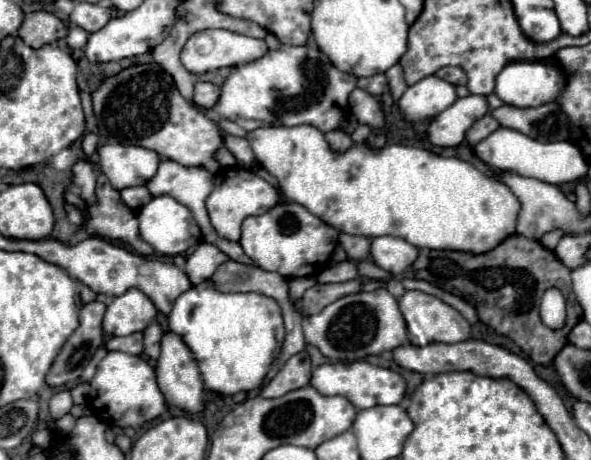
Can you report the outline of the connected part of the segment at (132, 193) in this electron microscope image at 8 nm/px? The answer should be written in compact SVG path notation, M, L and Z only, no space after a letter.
M126 187L120 191L120 199L130 209L140 209L142 205L146 205L152 199L152 195L150 195L150 191L146 191L146 187Z

